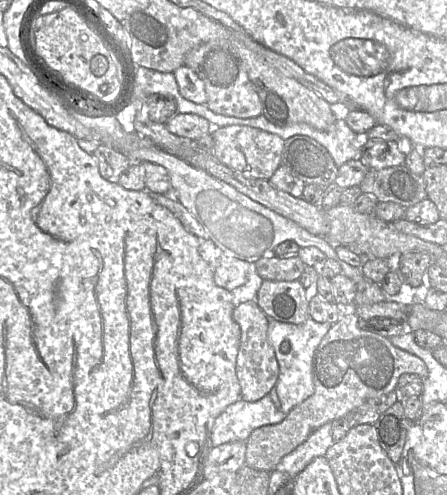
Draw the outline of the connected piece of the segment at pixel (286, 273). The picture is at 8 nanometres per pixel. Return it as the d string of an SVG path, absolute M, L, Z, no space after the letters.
M298 255L263 257L254 263L255 271L263 280L299 280L306 265Z

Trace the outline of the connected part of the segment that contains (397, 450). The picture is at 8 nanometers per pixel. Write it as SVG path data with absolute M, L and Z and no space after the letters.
M398 400L373 424L380 446L395 464L400 461L411 423L405 415L403 403Z

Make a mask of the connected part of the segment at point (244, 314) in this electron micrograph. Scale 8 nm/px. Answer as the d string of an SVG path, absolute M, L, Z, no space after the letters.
M255 301L235 305L233 319L240 327L241 339L236 360L236 373L241 387L241 399L255 402L270 393L279 376L279 364L268 338L269 319Z

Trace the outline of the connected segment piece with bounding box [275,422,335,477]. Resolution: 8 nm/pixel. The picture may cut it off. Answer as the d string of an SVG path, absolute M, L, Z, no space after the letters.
M331 422L325 423L312 432L309 437L284 456L275 470L286 472L296 477L315 458L325 456L328 448L335 443L332 437Z

